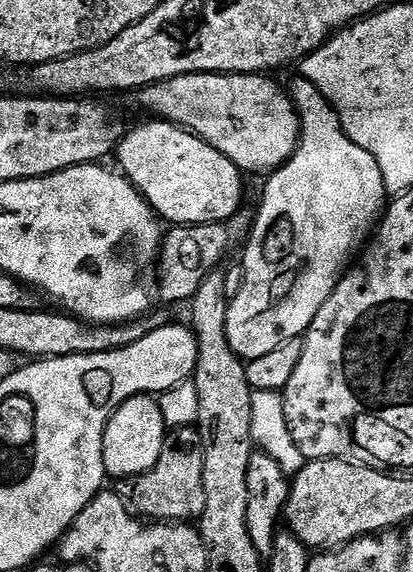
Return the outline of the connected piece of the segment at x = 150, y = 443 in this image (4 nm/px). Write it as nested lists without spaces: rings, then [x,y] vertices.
[[[153,395],[128,398],[128,402],[115,410],[104,430],[102,453],[107,477],[117,482],[152,470],[152,466],[160,462],[160,450],[164,450],[167,435],[168,427],[161,406]]]

